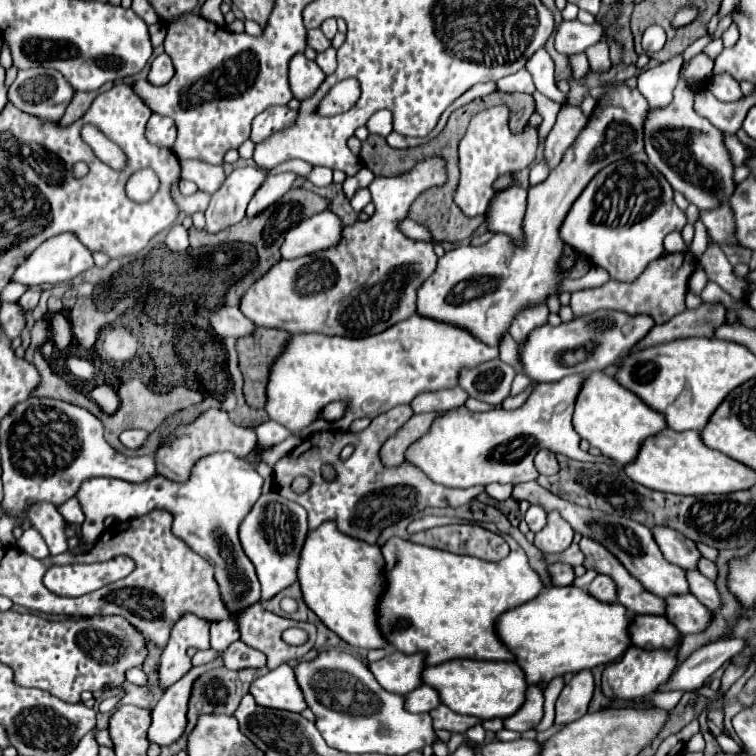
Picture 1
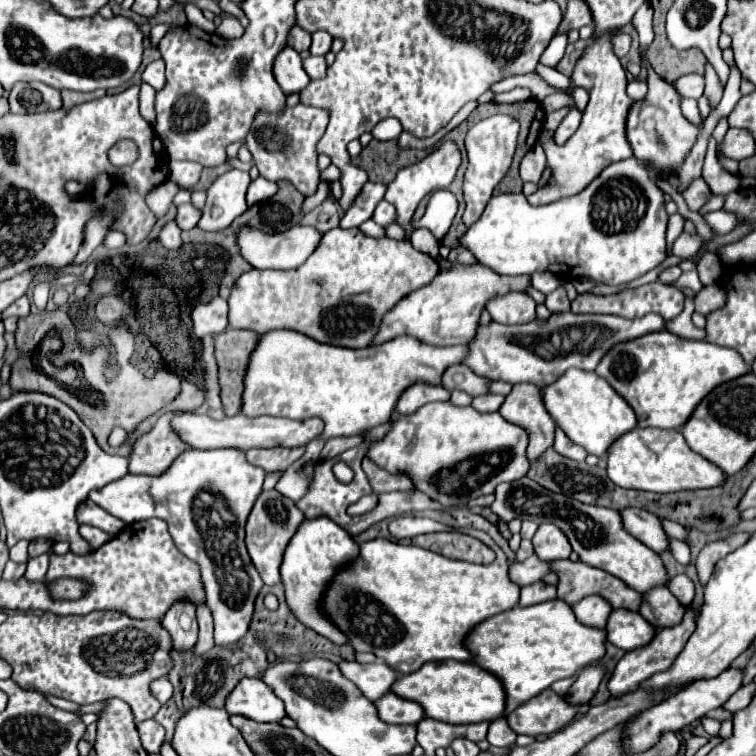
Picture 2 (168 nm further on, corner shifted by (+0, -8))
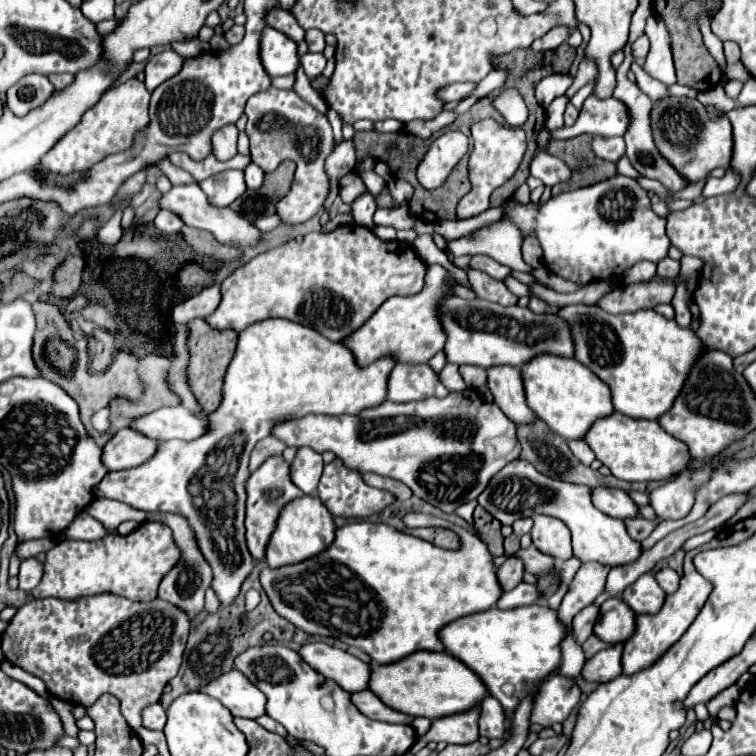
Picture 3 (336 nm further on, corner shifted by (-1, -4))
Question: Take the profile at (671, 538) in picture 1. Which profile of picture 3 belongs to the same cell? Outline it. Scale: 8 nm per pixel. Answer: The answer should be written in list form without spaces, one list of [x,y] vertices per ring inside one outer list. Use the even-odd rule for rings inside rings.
[[[610,486],[590,488],[590,496],[594,500],[594,506],[598,510],[602,510],[604,514],[608,514],[608,516],[614,516],[614,518],[620,518],[620,520],[638,516],[636,504],[620,488],[610,488]]]

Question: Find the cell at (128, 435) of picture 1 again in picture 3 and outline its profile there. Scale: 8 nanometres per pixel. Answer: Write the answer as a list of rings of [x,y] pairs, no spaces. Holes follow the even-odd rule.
[[[100,408],[100,412],[96,412],[96,414],[92,416],[92,426],[94,426],[98,432],[108,430],[108,410],[106,410],[106,408]]]

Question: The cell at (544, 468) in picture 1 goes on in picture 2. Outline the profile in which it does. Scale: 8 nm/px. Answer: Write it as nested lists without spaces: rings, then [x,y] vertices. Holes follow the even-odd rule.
[[[515,384],[499,408],[499,414],[529,432],[529,460],[537,460],[553,444],[555,420],[547,414],[541,388],[535,384]]]

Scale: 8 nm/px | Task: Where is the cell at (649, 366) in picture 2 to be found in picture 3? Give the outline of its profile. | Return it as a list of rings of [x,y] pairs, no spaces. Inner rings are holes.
[[[572,304],[556,312],[574,328],[574,358],[600,376],[610,386],[614,412],[630,418],[656,420],[678,396],[684,380],[702,352],[700,338],[688,328],[678,328],[676,320],[658,316],[654,310],[632,314],[608,314],[600,306]]]

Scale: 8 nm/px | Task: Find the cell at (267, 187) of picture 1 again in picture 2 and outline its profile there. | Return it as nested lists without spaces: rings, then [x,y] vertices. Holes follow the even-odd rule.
[[[259,176],[257,180],[251,182],[251,186],[247,190],[247,206],[253,206],[261,200],[267,200],[269,196],[275,196],[275,194],[277,194],[277,184]]]

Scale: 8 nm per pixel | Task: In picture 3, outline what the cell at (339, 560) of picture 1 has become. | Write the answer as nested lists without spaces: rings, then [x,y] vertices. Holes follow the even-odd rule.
[[[304,494],[282,508],[282,514],[278,516],[278,524],[270,536],[270,544],[266,544],[264,560],[270,568],[278,568],[278,566],[286,566],[286,564],[312,558],[332,544],[334,530],[336,526],[334,526],[334,520],[328,508],[316,496]]]

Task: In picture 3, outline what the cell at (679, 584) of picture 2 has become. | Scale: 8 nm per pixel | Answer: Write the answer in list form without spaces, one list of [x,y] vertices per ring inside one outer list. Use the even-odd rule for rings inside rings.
[[[662,568],[662,570],[658,570],[658,572],[654,574],[654,578],[658,580],[658,586],[660,586],[666,594],[678,590],[678,580],[680,580],[680,576],[678,576],[672,568]]]

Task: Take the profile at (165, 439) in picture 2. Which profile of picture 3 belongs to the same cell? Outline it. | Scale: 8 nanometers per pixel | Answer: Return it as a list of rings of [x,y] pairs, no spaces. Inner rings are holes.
[[[118,430],[102,448],[102,464],[108,470],[126,470],[144,464],[156,452],[156,442],[130,430]]]

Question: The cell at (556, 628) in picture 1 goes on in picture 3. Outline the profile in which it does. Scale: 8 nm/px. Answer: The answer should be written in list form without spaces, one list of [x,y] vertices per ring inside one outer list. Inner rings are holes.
[[[532,604],[514,610],[490,608],[478,614],[462,616],[442,628],[440,640],[446,652],[466,664],[484,682],[490,696],[498,698],[510,716],[518,702],[534,690],[560,664],[560,642],[566,634],[562,622],[548,606]]]

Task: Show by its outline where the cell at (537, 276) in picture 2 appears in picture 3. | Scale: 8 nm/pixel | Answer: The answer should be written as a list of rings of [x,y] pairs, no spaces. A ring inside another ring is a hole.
[[[504,218],[498,222],[486,224],[466,236],[446,240],[446,252],[452,256],[486,254],[512,270],[530,272],[532,268],[524,262],[522,257],[523,240],[524,236],[518,232],[518,226],[512,224],[512,220]]]

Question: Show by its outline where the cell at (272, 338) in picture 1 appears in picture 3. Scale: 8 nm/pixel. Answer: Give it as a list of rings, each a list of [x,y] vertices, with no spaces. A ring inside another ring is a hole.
[[[192,320],[188,324],[188,354],[190,362],[186,368],[186,382],[194,398],[198,400],[202,412],[210,414],[218,408],[222,398],[222,378],[234,356],[238,334],[234,330],[214,330],[204,320]]]

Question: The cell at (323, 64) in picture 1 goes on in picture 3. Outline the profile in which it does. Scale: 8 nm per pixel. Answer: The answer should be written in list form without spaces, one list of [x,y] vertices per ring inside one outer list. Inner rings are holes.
[[[306,52],[302,58],[300,58],[300,64],[304,68],[304,72],[308,74],[308,78],[316,78],[324,72],[326,68],[326,58],[324,54],[312,54],[312,52]]]

